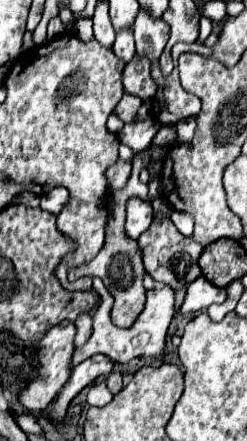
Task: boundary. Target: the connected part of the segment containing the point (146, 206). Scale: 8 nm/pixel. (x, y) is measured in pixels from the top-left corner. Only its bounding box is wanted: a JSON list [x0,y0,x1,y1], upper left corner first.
[125,198,151,240]

